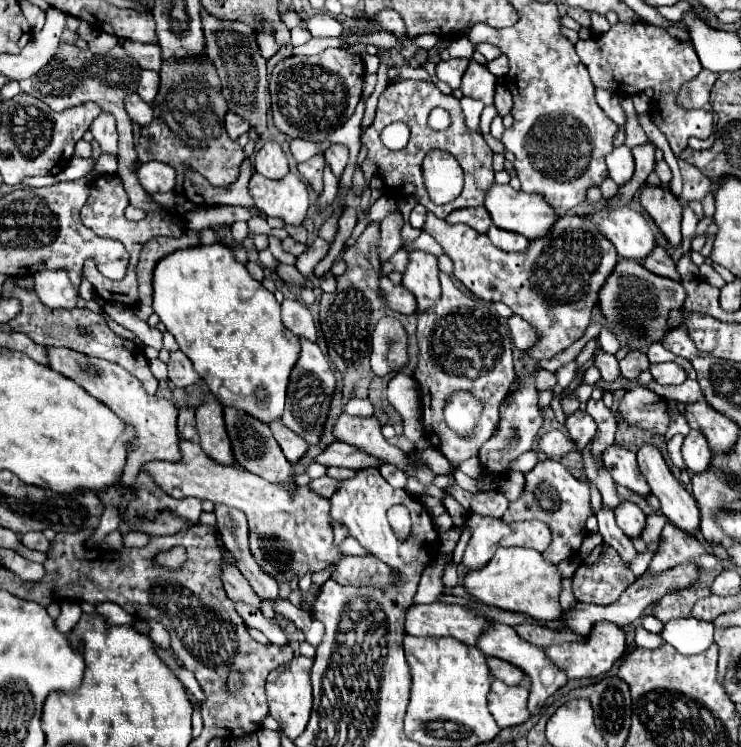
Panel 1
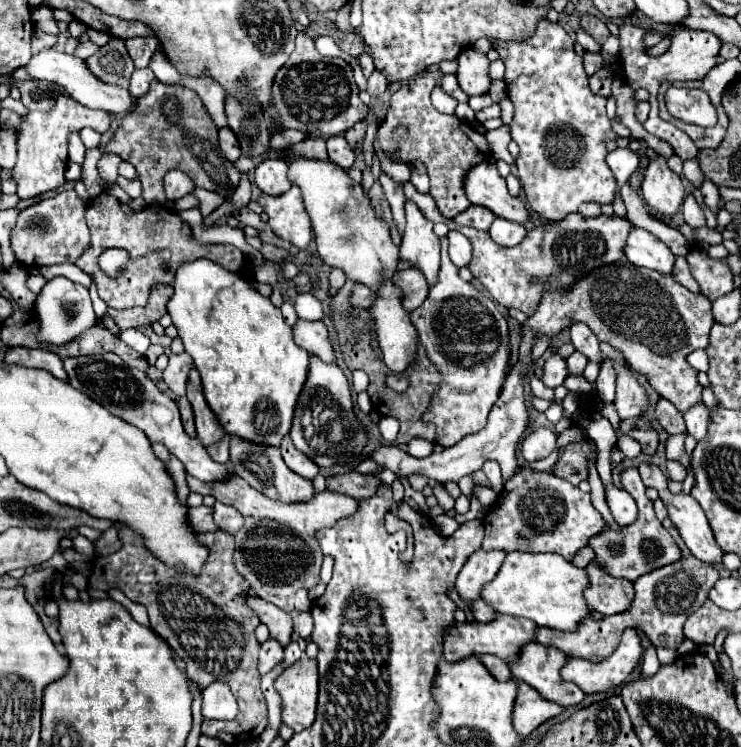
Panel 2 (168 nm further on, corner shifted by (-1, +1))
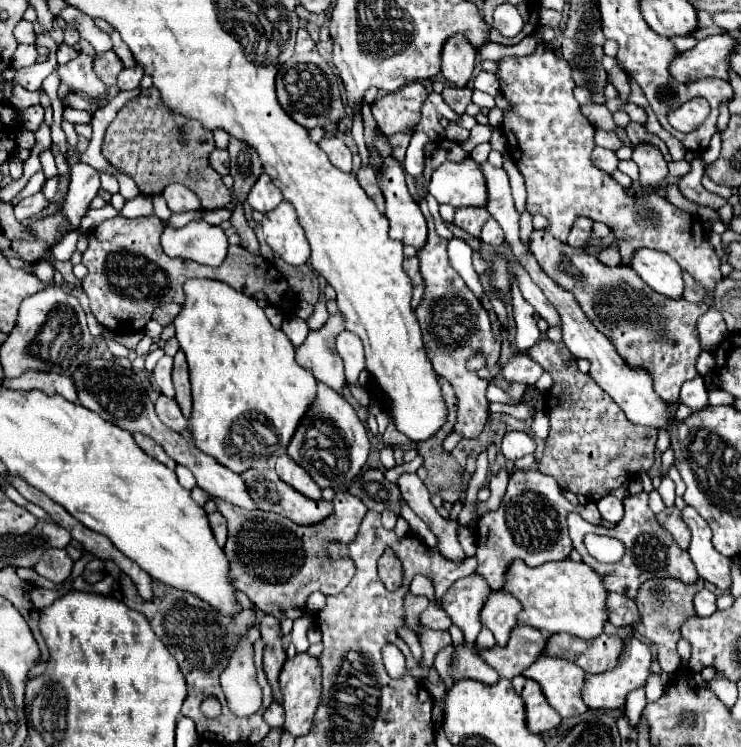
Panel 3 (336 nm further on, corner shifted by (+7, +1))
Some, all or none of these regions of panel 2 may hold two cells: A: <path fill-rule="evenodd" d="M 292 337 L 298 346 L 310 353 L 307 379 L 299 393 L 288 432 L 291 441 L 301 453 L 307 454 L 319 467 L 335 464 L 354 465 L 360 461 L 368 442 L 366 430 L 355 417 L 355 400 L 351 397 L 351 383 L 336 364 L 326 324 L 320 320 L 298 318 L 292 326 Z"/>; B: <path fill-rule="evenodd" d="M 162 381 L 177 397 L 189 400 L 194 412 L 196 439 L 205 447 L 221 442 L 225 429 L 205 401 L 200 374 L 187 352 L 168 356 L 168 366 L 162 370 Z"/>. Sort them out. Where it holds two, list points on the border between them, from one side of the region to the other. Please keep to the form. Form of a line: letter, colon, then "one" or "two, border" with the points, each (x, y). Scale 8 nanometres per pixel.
A: two, border (310, 354), (313, 353), (324, 361), (335, 363)
B: two, border (193, 367), (188, 373), (185, 386), (186, 396)

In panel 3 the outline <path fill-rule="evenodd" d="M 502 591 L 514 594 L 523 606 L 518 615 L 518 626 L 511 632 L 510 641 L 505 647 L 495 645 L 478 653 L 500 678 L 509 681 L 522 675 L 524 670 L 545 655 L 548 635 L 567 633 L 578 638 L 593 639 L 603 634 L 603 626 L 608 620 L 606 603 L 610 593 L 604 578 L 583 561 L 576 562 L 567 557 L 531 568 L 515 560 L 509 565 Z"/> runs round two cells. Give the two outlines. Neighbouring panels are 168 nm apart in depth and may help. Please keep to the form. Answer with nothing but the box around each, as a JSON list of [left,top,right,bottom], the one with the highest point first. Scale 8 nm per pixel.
[[502,557,610,639],[478,626,548,681]]

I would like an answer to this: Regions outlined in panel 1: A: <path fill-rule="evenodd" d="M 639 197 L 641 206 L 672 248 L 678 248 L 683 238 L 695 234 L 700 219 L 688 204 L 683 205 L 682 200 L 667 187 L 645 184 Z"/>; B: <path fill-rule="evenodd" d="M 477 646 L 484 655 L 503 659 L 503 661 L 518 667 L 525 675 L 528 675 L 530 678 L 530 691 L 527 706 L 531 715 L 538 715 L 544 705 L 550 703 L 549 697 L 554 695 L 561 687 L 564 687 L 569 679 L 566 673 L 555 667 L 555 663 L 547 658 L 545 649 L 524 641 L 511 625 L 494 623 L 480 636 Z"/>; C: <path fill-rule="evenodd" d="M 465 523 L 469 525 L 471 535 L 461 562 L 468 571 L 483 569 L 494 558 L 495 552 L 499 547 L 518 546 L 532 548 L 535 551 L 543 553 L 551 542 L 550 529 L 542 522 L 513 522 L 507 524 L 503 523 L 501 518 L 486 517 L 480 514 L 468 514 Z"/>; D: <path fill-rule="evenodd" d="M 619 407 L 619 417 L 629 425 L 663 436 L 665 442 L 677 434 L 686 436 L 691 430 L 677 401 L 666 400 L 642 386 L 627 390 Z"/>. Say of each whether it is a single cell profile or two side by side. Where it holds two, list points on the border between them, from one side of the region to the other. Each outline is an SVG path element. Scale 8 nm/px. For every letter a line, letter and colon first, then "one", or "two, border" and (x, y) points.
A: two, border (684, 205), (680, 222), (682, 238)
B: one
C: one
D: two, border (667, 400), (668, 429), (663, 436)

